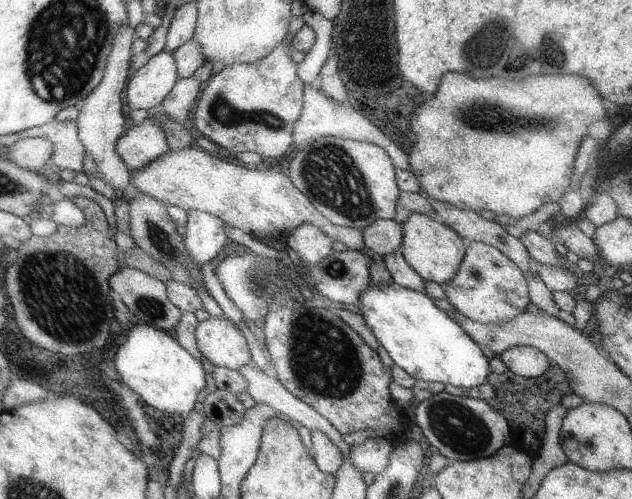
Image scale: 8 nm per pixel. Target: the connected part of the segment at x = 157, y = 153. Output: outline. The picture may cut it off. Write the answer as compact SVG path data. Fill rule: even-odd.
M150 114L144 122L124 132L116 144L117 154L132 173L149 166L171 150L164 128L153 115Z

